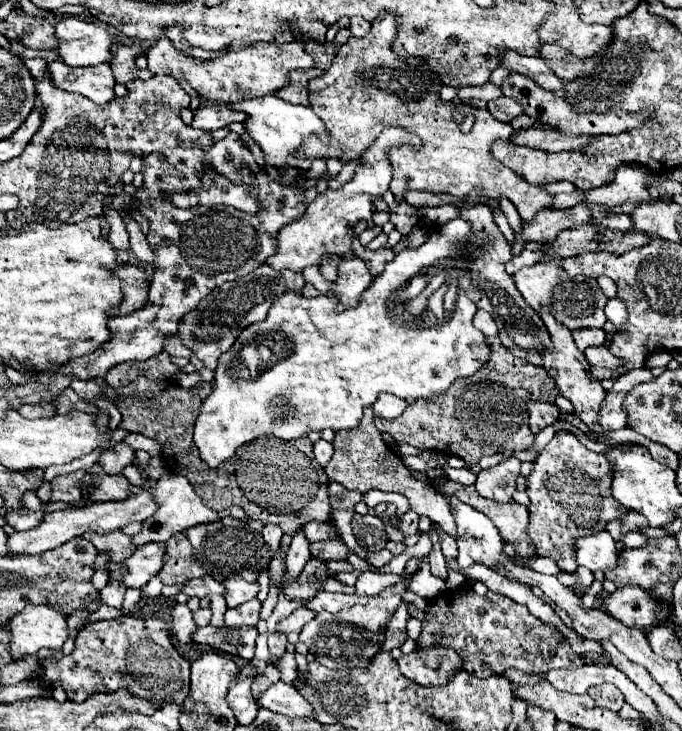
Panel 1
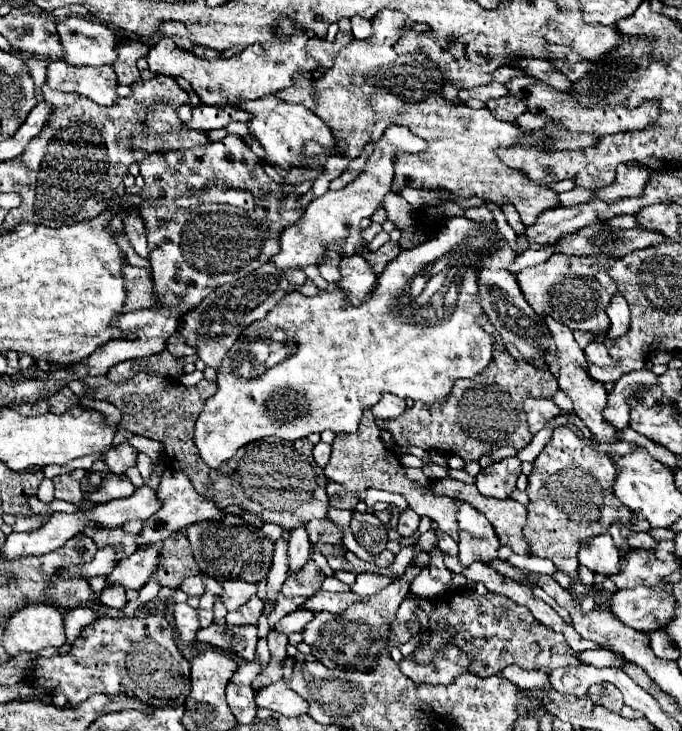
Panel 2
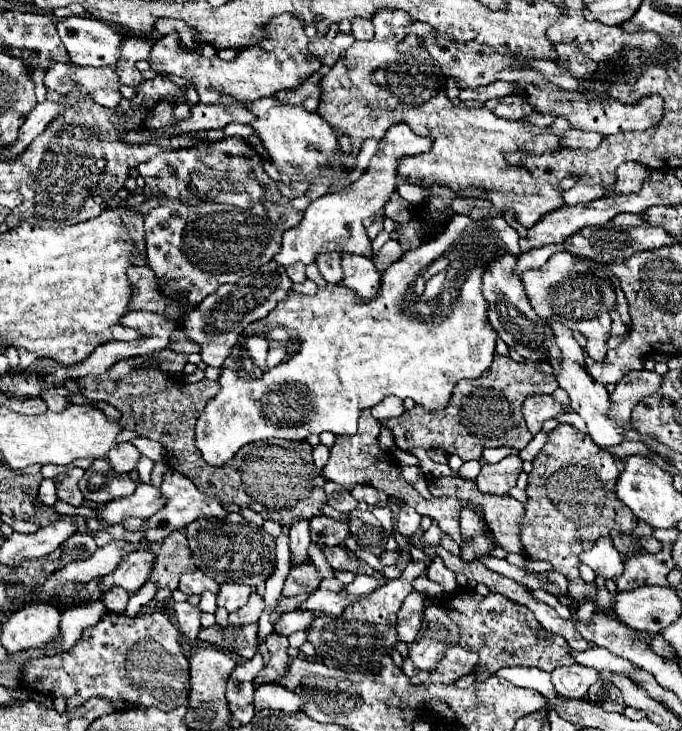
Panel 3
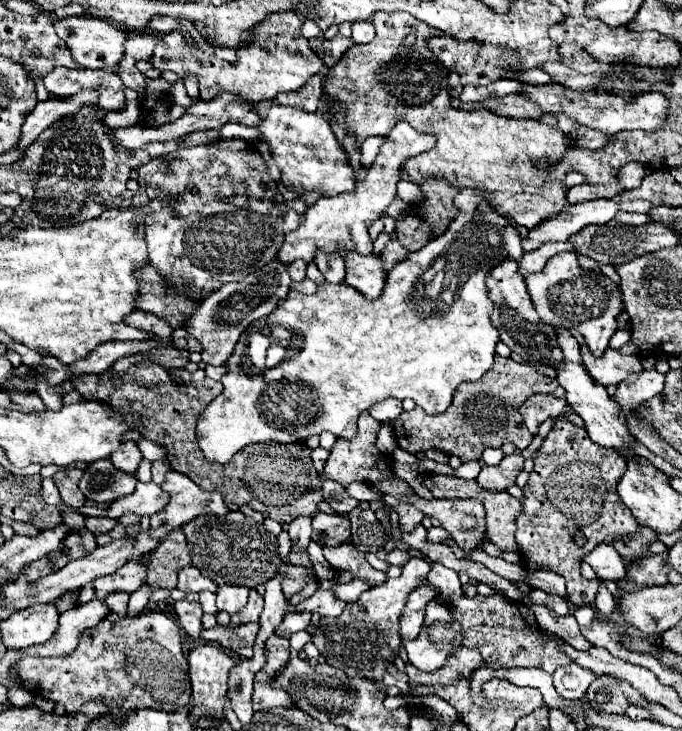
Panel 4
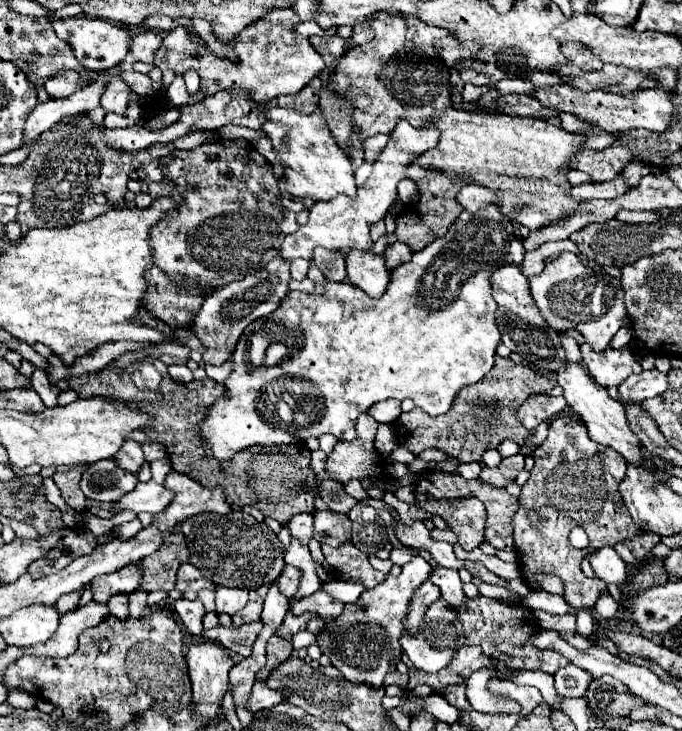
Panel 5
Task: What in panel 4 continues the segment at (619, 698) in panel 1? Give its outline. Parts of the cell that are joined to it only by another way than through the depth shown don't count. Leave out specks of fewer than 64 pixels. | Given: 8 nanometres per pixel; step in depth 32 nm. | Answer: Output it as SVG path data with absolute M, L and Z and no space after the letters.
M612 676L596 678L584 698L594 710L606 714L626 714L626 710L632 706L630 700L624 696L620 684Z

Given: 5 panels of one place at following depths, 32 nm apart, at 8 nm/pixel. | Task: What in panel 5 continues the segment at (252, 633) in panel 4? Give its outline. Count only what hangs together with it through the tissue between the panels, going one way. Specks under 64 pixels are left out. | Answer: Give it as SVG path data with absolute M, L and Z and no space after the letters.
M252 622L252 624L244 624L240 628L236 626L230 626L230 628L224 628L224 626L216 626L212 630L204 630L202 636L222 644L224 648L240 654L240 656L250 656L250 650L252 650L252 644L258 636L258 632L262 630L262 622Z

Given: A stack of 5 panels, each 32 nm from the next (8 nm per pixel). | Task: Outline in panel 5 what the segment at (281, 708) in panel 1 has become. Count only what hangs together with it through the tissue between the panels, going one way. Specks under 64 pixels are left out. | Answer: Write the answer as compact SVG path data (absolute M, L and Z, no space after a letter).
M260 680L254 682L252 686L252 692L250 692L250 698L248 698L248 708L252 712L258 712L258 710L266 710L266 708L272 708L276 704L284 702L284 696L282 692L276 692L276 690L268 690L268 686Z

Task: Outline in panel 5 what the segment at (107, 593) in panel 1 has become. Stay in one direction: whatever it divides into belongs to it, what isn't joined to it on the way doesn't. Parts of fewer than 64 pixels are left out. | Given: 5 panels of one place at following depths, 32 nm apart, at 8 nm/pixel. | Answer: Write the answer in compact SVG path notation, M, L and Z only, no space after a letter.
M126 594L112 596L112 600L108 600L108 610L112 616L126 620L128 618L128 596Z

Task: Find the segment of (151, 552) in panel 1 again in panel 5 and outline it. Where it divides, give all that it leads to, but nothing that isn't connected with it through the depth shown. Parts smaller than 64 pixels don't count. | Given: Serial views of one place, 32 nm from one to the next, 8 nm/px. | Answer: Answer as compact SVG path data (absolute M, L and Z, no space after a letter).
M128 564L122 570L116 570L116 572L110 572L104 576L96 576L96 580L92 580L92 584L90 584L94 602L106 604L116 594L130 594L130 592L138 590L140 576L142 576L142 572L138 570L136 564Z

